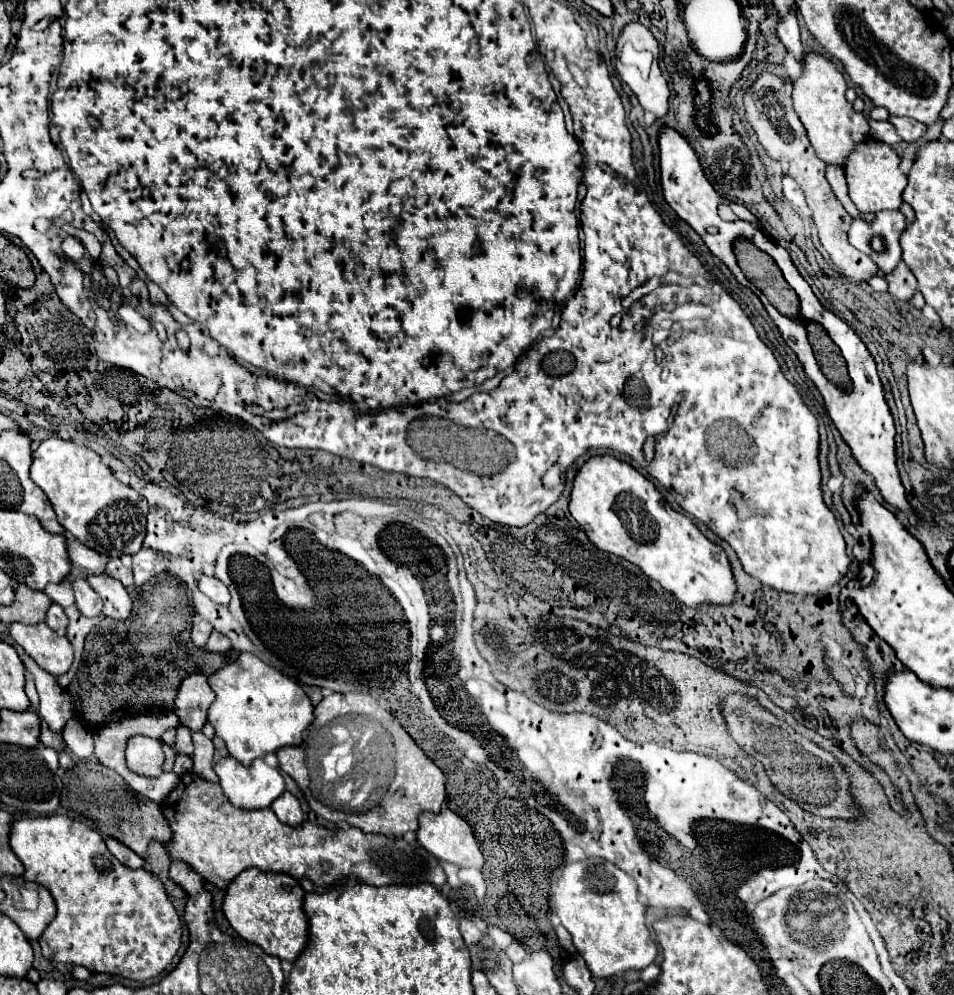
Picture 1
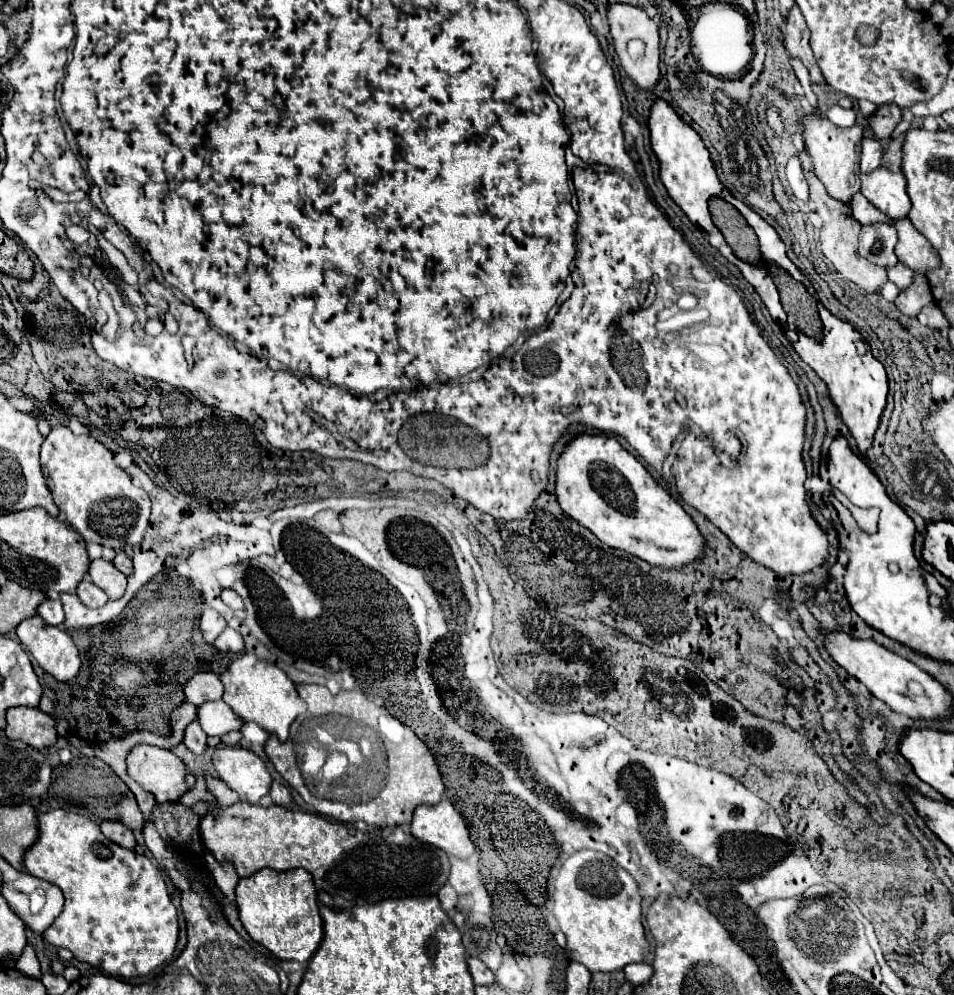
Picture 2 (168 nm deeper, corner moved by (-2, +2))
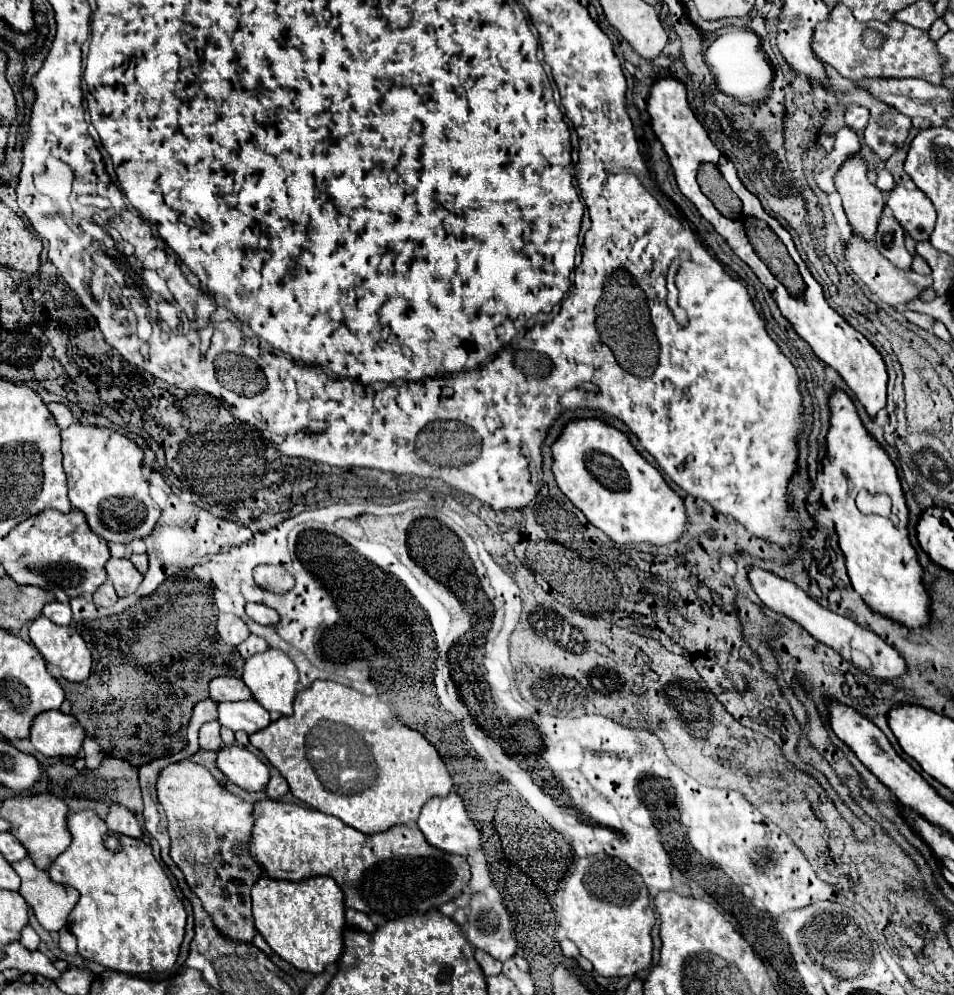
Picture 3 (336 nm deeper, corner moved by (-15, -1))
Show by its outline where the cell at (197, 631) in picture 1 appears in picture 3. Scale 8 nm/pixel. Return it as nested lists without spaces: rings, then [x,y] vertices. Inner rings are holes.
[[[220,613],[216,629],[218,629],[218,635],[222,637],[222,641],[226,641],[228,645],[240,645],[250,635],[246,623],[232,613]]]

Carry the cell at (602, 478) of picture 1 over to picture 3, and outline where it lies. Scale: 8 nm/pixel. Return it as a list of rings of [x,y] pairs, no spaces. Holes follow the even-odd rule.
[[[600,419],[570,421],[552,445],[554,477],[560,491],[586,515],[586,519],[620,545],[648,543],[664,547],[686,531],[686,507],[630,443],[630,439]]]

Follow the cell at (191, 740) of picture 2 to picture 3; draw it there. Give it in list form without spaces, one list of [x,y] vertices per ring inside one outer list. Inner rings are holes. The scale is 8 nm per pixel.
[[[210,721],[210,723],[202,725],[202,729],[200,729],[200,747],[206,749],[206,751],[218,751],[222,747],[218,721]]]

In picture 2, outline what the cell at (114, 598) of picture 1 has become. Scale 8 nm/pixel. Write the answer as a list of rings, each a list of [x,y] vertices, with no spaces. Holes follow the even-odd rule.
[[[93,560],[89,566],[89,578],[103,588],[103,592],[109,596],[109,600],[117,600],[123,596],[125,586],[127,586],[127,578],[115,568],[113,562],[109,560]]]

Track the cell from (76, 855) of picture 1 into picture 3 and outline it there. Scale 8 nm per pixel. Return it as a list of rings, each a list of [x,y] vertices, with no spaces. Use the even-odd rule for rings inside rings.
[[[94,811],[68,815],[68,831],[72,835],[72,843],[54,859],[48,875],[52,881],[72,885],[80,891],[80,899],[68,917],[68,929],[78,939],[78,953],[106,969],[128,975],[152,975],[168,971],[180,953],[186,933],[186,911],[182,901],[176,897],[162,865],[154,859],[150,845],[146,845],[142,839],[112,833]]]

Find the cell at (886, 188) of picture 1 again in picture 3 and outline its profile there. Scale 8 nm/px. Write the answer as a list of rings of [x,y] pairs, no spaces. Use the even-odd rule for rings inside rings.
[[[894,185],[894,189],[888,191],[886,205],[890,207],[898,223],[914,237],[914,241],[930,237],[936,221],[936,211],[930,199],[920,189]]]

